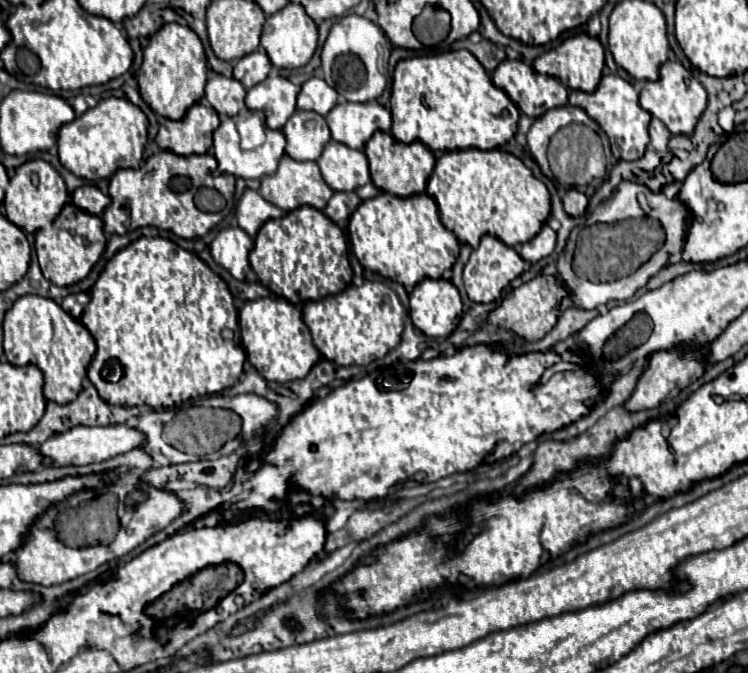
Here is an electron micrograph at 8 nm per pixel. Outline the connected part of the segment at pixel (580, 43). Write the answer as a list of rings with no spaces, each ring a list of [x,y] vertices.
[[[586,33],[568,37],[558,47],[536,57],[536,71],[538,73],[558,79],[562,85],[566,85],[566,89],[580,89],[586,93],[592,93],[596,89],[596,85],[602,77],[602,67],[604,67],[604,47],[600,45],[598,39],[588,37]]]

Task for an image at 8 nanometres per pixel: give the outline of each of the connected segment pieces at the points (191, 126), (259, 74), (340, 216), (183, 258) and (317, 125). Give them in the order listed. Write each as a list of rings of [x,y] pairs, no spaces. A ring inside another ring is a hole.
[[[196,103],[180,121],[162,119],[156,135],[156,145],[176,155],[206,153],[212,147],[212,133],[220,119],[212,107]]]
[[[258,49],[258,51],[242,57],[234,65],[234,79],[238,79],[246,89],[250,89],[250,87],[262,83],[270,71],[272,71],[272,63],[270,63],[266,51]]]
[[[334,193],[332,199],[328,201],[324,213],[340,227],[346,225],[348,217],[352,215],[352,211],[362,203],[362,199],[356,193]]]
[[[140,237],[136,241],[132,241],[130,245],[126,245],[126,249],[120,249],[104,267],[104,271],[100,273],[98,281],[94,283],[92,291],[90,291],[90,303],[86,305],[80,321],[86,325],[86,329],[90,331],[90,335],[94,337],[98,351],[88,367],[88,379],[94,383],[94,387],[98,389],[100,397],[106,399],[112,405],[150,405],[152,408],[173,408],[174,405],[181,405],[202,395],[214,395],[220,393],[226,387],[232,387],[238,377],[242,375],[242,367],[246,361],[246,351],[242,347],[240,335],[238,331],[238,313],[234,309],[232,303],[232,295],[228,291],[228,285],[224,283],[224,279],[220,279],[196,253],[186,251],[182,247],[178,247],[176,243],[172,243],[170,239],[162,239],[162,237]],[[224,331],[228,331],[230,335],[224,337]]]
[[[298,109],[284,125],[285,152],[296,161],[316,161],[330,141],[326,119],[314,111]]]

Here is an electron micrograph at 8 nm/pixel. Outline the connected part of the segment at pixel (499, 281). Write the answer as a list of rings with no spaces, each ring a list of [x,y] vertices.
[[[486,235],[480,245],[472,251],[470,261],[464,267],[464,285],[466,285],[466,293],[472,301],[476,303],[490,303],[500,299],[504,287],[516,279],[520,273],[524,271],[524,259],[508,245],[504,245],[502,241],[498,241],[496,237]]]

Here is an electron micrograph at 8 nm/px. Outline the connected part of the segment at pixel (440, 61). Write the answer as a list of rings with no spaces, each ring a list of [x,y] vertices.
[[[446,51],[438,55],[420,55],[402,59],[394,69],[394,81],[391,82],[390,111],[392,111],[392,135],[402,141],[422,141],[432,151],[454,151],[454,149],[496,149],[510,141],[518,125],[518,107],[510,97],[496,89],[486,75],[478,59],[466,51]]]

